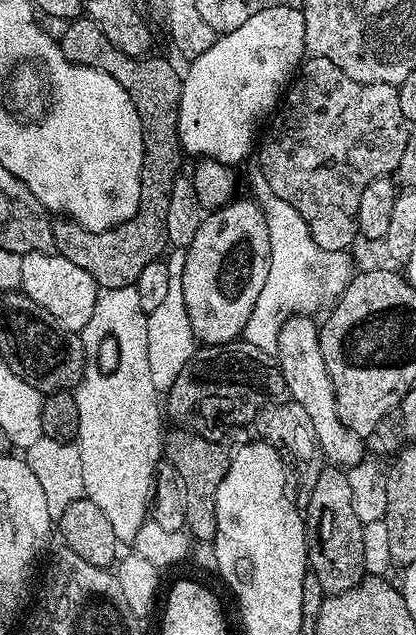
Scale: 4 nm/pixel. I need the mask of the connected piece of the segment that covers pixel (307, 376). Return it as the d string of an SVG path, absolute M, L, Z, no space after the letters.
M293 315L284 321L277 337L277 362L283 370L287 395L294 403L301 405L305 413L309 413L309 421L313 421L313 429L317 429L324 456L332 464L346 469L357 465L365 457L364 440L349 431L337 413L333 381L329 377L329 369L325 369L325 357L321 357L319 327L313 320L306 315Z

